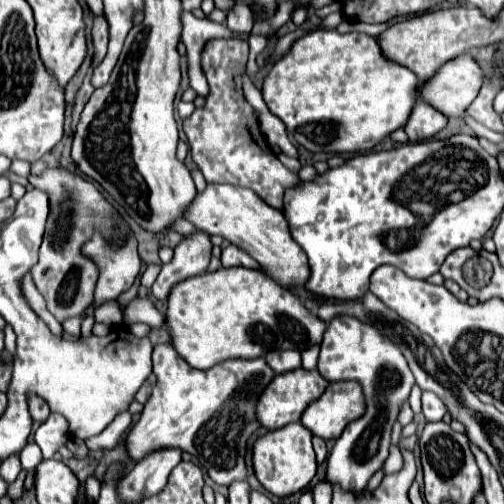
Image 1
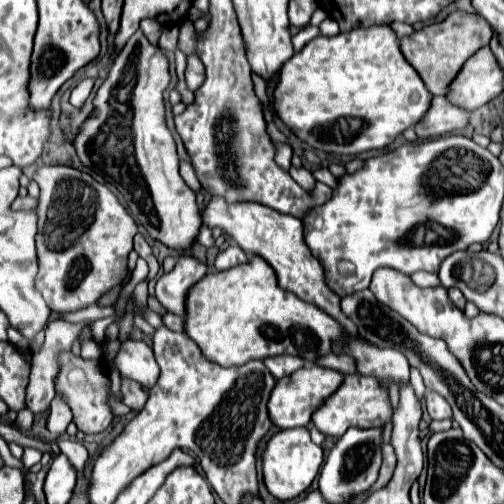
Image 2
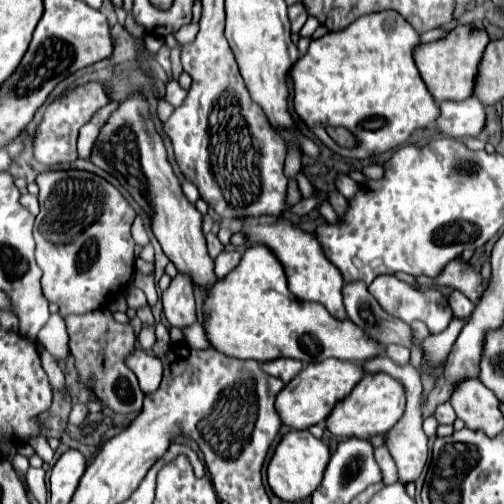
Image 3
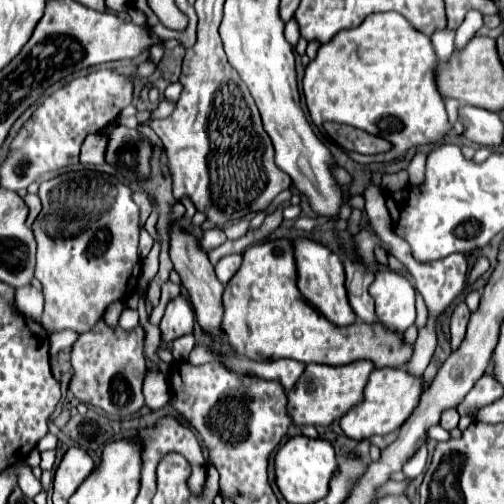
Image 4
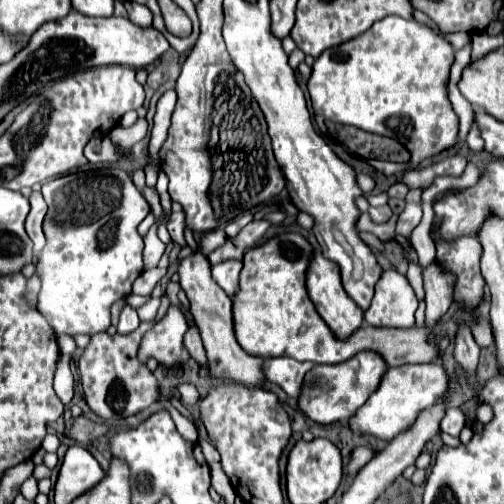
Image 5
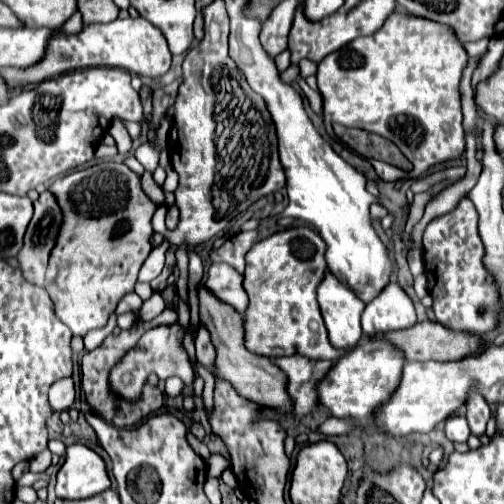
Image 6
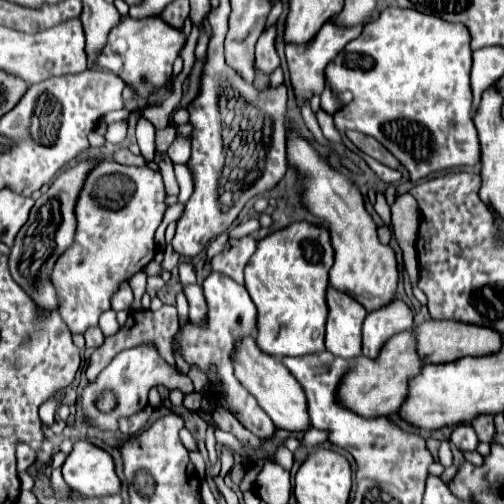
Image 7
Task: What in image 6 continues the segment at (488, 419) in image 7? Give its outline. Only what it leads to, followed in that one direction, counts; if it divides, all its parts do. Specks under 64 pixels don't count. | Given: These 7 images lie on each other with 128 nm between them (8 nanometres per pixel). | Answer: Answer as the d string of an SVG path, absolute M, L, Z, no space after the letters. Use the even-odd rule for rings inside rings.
M472 390L468 394L468 402L466 402L466 420L470 426L470 432L474 436L480 436L486 432L486 424L490 420L490 406L488 402L480 396L480 392Z

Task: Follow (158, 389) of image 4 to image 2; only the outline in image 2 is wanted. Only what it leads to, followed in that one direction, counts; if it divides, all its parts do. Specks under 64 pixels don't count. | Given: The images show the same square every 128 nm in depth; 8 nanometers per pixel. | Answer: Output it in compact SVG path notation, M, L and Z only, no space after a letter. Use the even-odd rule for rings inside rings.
M142 340L122 342L114 358L114 368L120 372L120 376L136 380L146 388L152 388L158 380L158 366L152 348Z

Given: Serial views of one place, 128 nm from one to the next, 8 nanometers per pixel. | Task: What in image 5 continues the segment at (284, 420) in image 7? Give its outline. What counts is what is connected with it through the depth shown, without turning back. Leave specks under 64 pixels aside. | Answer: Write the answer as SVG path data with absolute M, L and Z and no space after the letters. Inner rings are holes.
M192 254L184 260L180 260L178 266L178 274L180 274L180 286L188 296L190 302L190 314L200 330L202 342L204 342L204 350L210 362L210 374L214 378L220 380L234 380L242 386L260 386L260 382L264 380L262 374L262 358L250 356L246 354L240 344L236 342L234 336L234 324L232 324L232 298L212 280L210 274L210 262L206 256L202 254Z

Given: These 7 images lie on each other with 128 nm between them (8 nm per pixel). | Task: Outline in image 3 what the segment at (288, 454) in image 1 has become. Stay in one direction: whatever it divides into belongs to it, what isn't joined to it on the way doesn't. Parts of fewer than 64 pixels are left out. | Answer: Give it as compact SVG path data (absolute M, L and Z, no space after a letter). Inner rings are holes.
M290 430L288 434L282 436L282 440L274 450L274 456L268 462L266 470L268 486L284 502L306 500L320 486L328 460L330 460L330 450L322 440L314 438L308 430Z

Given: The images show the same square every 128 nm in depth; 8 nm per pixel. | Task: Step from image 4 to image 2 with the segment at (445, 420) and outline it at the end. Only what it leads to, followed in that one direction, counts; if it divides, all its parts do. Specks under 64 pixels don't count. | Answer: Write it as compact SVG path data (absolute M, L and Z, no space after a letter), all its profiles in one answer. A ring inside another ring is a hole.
M432 390L426 392L426 408L428 408L428 414L430 414L432 420L452 418L452 410L448 408L448 402L440 394L436 394Z

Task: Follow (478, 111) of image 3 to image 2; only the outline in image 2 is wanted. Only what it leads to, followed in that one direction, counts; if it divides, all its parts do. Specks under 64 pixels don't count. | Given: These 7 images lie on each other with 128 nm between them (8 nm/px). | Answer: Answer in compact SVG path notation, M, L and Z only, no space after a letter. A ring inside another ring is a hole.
M432 96L426 116L414 126L414 130L420 140L438 138L464 128L468 124L468 116L470 114L466 110L452 106L444 96Z

